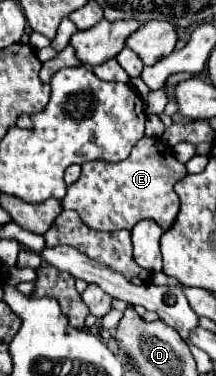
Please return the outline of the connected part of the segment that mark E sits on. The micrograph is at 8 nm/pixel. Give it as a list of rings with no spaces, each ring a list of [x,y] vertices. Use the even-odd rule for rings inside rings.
[[[144,136],[132,148],[130,156],[122,162],[84,162],[82,174],[78,182],[68,186],[62,206],[76,210],[80,214],[80,220],[94,230],[132,230],[132,226],[142,218],[152,218],[166,230],[180,210],[180,200],[174,192],[174,184],[182,180],[186,174],[188,172],[176,170],[174,152],[166,142],[162,142],[160,138]]]

